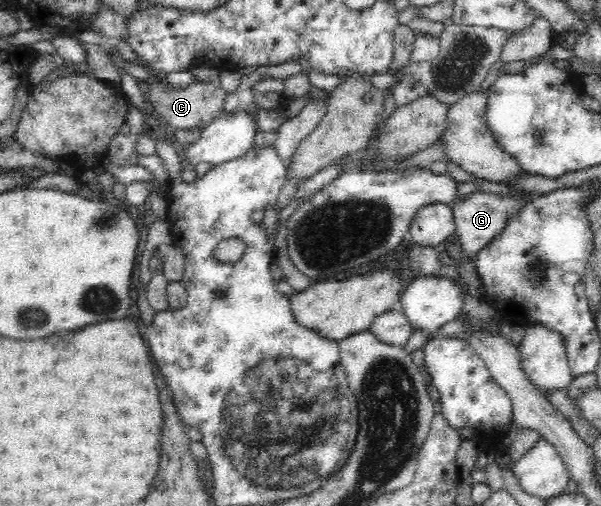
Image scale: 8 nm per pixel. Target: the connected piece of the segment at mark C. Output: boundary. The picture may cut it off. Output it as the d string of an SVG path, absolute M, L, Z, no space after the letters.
M158 76L155 82L147 83L147 91L150 106L164 124L174 129L196 127L200 130L222 114L222 105L228 94L222 87L216 88L216 85L204 81L185 87L172 87L168 81L164 81L164 76Z

